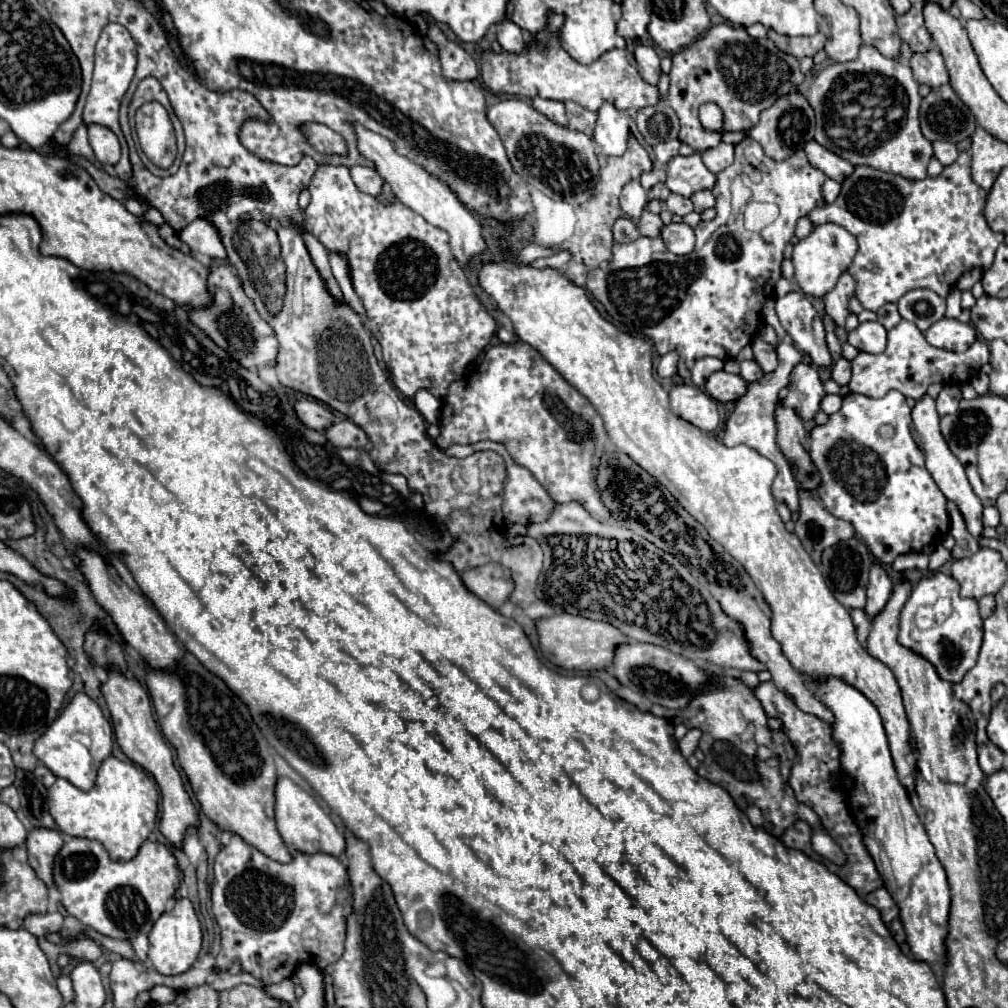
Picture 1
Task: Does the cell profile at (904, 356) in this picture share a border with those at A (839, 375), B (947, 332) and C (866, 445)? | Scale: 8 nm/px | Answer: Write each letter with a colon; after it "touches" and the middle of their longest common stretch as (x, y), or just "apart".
A: touches (851, 373)
B: touches (948, 349)
C: touches (882, 396)

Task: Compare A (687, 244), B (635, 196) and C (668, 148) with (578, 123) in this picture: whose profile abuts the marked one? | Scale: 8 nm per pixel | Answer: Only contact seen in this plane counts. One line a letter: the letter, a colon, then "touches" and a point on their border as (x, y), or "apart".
A: apart
B: apart
C: apart

